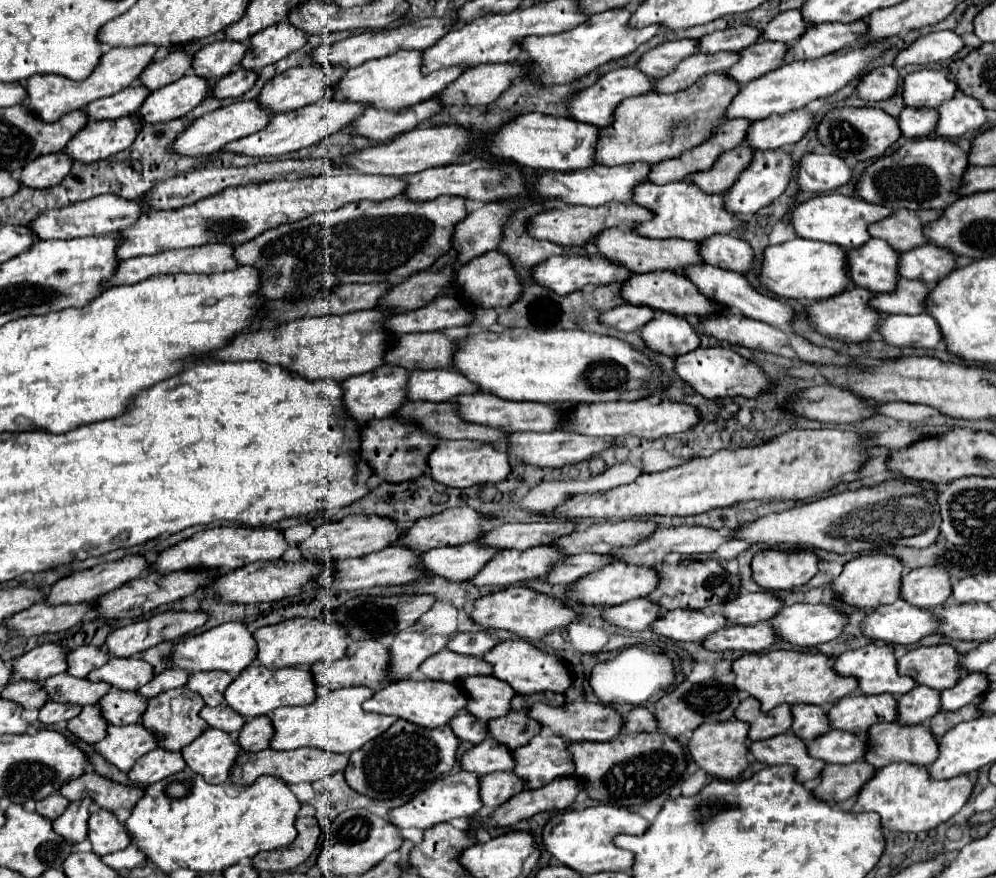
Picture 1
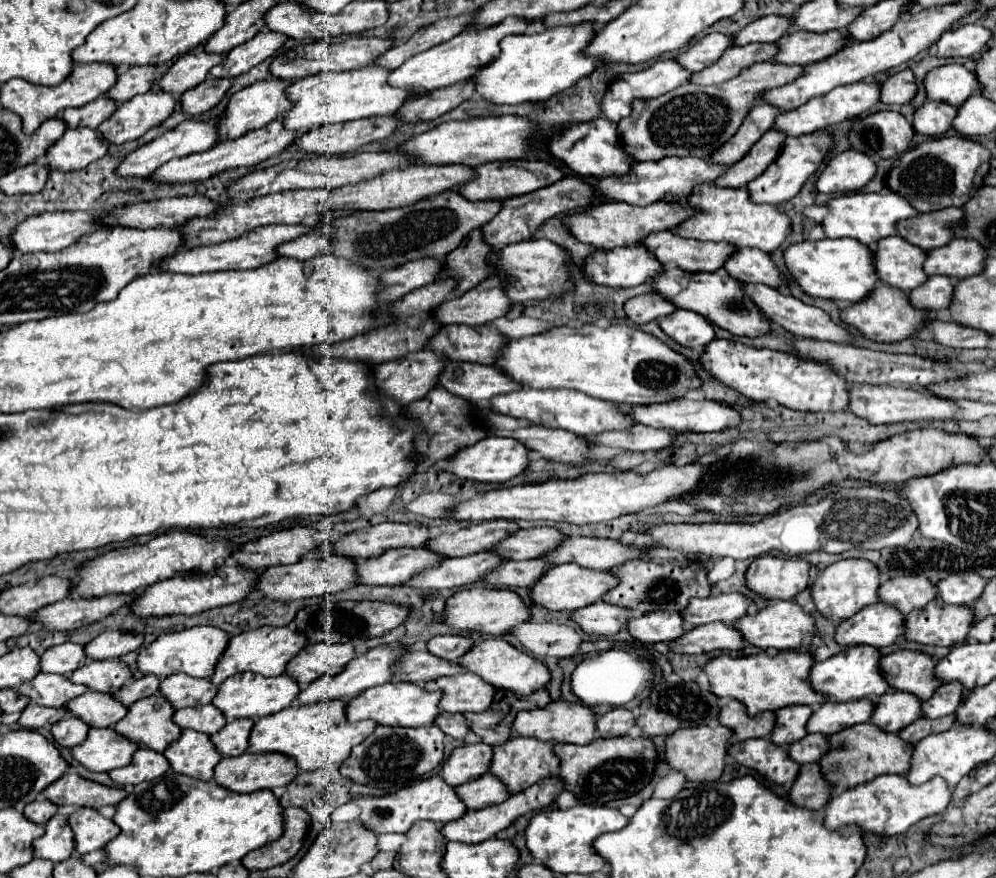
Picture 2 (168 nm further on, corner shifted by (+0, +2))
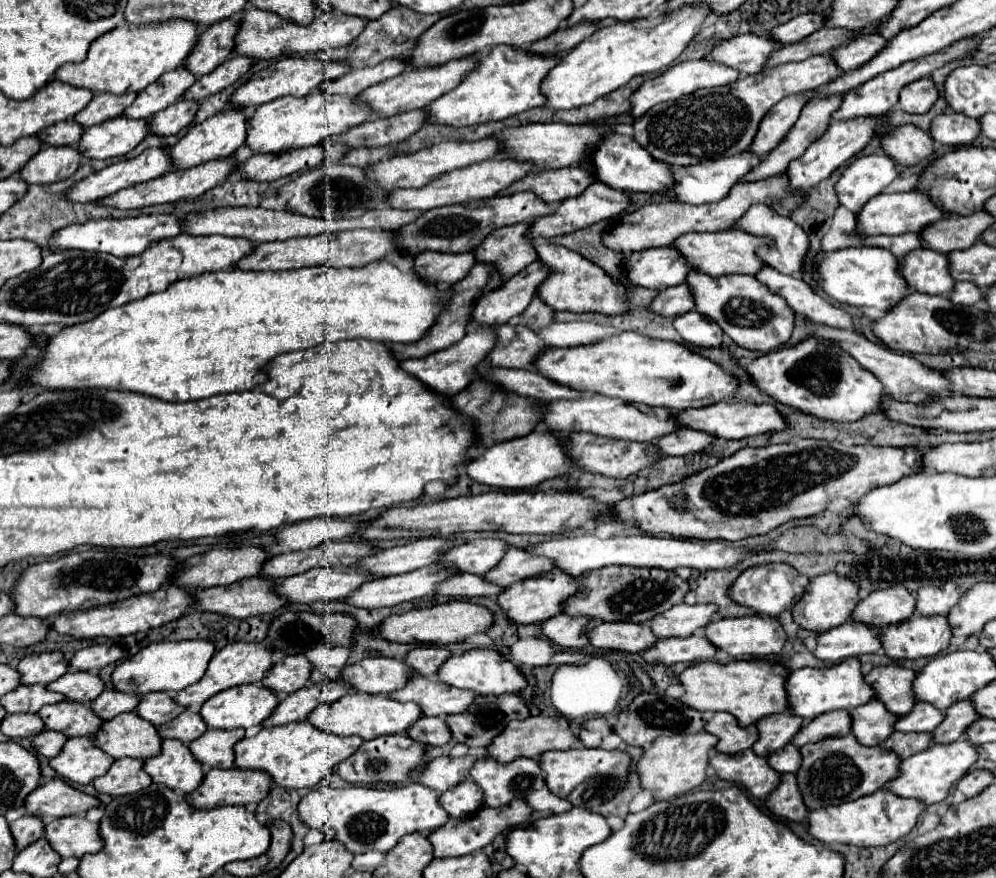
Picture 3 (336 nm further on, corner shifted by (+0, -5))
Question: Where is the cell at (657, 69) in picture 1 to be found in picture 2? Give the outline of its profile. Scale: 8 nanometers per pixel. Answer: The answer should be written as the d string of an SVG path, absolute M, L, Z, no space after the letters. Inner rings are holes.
M712 32L702 38L702 42L694 44L688 52L680 54L676 60L686 68L686 70L704 70L706 66L712 66L730 46L734 44L734 38L728 34L718 34Z

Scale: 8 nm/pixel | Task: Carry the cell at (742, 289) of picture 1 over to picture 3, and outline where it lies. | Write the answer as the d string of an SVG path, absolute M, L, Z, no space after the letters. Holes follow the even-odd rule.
M806 319L806 329L810 333L810 337L822 339L822 341L832 341L836 343L842 351L846 351L850 357L854 357L864 369L868 369L870 373L874 373L878 377L878 381L888 389L888 393L898 399L898 401L912 401L912 403L922 403L930 397L942 395L948 389L948 381L942 377L942 373L936 373L928 367L924 367L922 363L918 363L914 357L908 355L900 355L900 353L892 353L886 347L868 341L864 335L850 331L850 329L836 329L836 327L828 327L828 325L818 325L810 319Z

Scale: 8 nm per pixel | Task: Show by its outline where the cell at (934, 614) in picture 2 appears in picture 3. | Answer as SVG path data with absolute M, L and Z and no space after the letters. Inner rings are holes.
M914 613L900 625L884 629L884 651L894 659L920 659L942 653L950 647L952 629L948 617L924 617Z

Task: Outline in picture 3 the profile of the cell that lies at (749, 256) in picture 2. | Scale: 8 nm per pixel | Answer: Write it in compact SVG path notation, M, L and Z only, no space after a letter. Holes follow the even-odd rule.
M764 265L758 273L756 279L770 289L770 293L778 293L780 297L786 299L788 307L802 315L808 317L820 325L830 325L830 327L840 327L840 329L854 329L852 319L846 311L830 305L824 301L820 295L816 295L802 279L796 279L792 275L778 273L774 267Z

